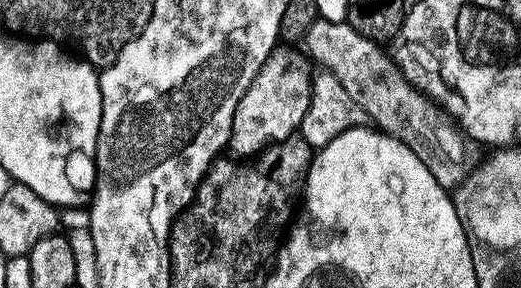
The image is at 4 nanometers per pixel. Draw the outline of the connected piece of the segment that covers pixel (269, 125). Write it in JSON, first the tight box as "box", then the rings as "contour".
{"box":[228,48,311,159],"contour":[[[275,48],[270,52],[255,80],[251,80],[247,92],[243,92],[243,100],[239,100],[235,108],[228,149],[234,150],[241,157],[238,159],[252,159],[266,148],[284,143],[281,142],[284,138],[289,138],[292,134],[294,137],[307,110],[311,85],[310,59],[300,49],[281,49]]]}

